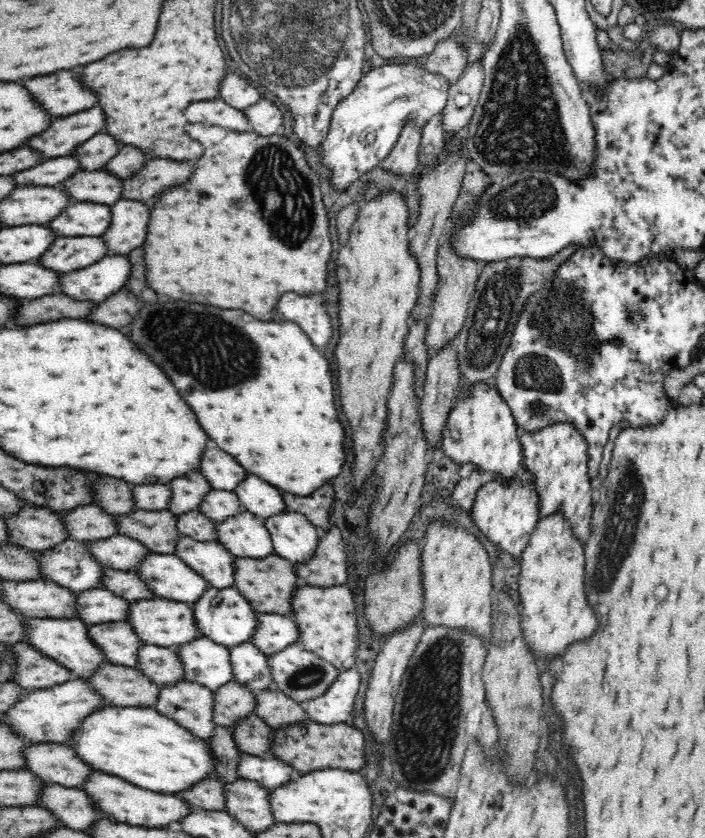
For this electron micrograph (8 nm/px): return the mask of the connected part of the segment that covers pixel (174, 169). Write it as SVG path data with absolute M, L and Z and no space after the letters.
M150 157L144 168L130 178L122 178L120 195L124 199L152 202L162 192L184 184L194 172L194 162Z

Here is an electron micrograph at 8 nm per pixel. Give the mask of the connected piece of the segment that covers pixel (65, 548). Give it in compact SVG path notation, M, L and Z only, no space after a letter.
M64 540L50 550L38 553L40 575L44 580L56 582L74 593L100 588L102 568L85 542Z

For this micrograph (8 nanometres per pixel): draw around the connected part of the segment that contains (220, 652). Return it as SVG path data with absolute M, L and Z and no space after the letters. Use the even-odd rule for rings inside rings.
M206 637L176 648L184 667L184 678L216 690L235 680L228 647Z

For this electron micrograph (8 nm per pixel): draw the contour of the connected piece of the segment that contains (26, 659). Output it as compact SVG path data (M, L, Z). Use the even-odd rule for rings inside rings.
M28 643L12 645L16 657L16 674L10 681L18 683L23 690L52 688L66 684L74 674L58 661L42 654Z

